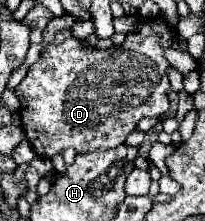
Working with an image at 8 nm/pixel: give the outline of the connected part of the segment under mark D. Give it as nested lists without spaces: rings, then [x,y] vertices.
[[[148,18],[138,24],[134,32],[126,34],[126,40],[120,46],[112,46],[108,50],[82,46],[78,38],[68,38],[62,44],[48,44],[42,52],[42,58],[30,66],[26,78],[16,88],[16,96],[20,100],[20,124],[26,130],[28,142],[42,158],[52,158],[60,154],[64,148],[72,146],[78,154],[92,152],[98,148],[116,148],[124,144],[128,134],[136,130],[136,124],[146,116],[164,116],[170,108],[168,90],[168,70],[172,64],[164,58],[168,48],[178,44],[178,32],[164,18]]]

